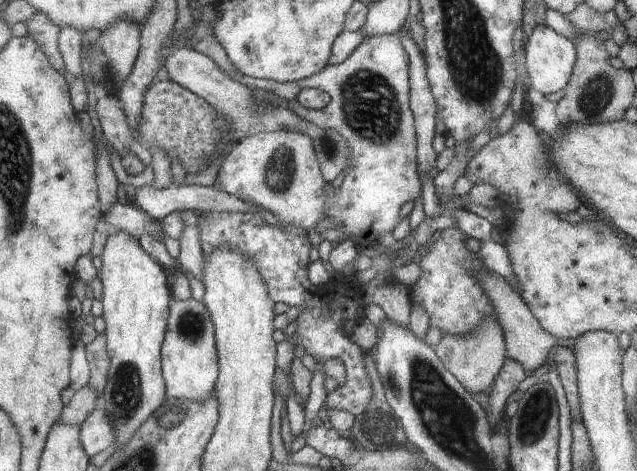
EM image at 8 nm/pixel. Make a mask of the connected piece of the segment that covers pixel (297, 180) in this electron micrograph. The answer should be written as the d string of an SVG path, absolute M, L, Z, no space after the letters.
M286 130L259 131L239 138L224 158L215 183L223 192L269 210L283 227L291 225L308 233L328 218L326 182L312 140L306 134Z

